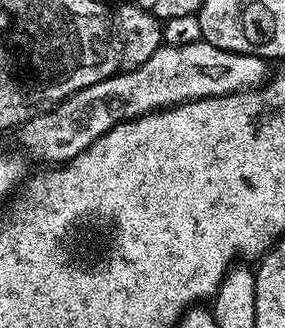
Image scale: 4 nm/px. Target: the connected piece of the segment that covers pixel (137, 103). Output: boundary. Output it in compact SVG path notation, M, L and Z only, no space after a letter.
M205 40L179 46L164 44L156 52L152 52L152 60L144 60L140 68L113 74L110 78L68 96L56 108L23 122L17 131L18 138L32 157L46 162L42 164L71 162L96 139L104 136L104 132L116 128L116 124L121 122L197 98L253 90L267 81L266 66L268 62L265 58L221 50Z

